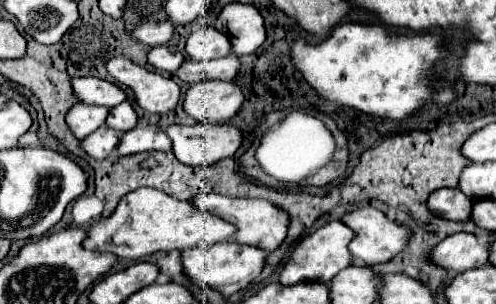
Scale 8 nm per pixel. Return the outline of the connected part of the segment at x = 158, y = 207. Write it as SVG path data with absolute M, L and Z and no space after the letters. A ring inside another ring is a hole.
M137 189L125 195L115 213L103 221L97 221L89 227L89 235L83 241L85 249L109 251L125 259L141 259L155 251L173 251L173 249L191 249L208 247L225 241L225 237L235 233L235 225L227 223L215 215L205 215L195 211L191 201L171 199L171 195L159 189Z

